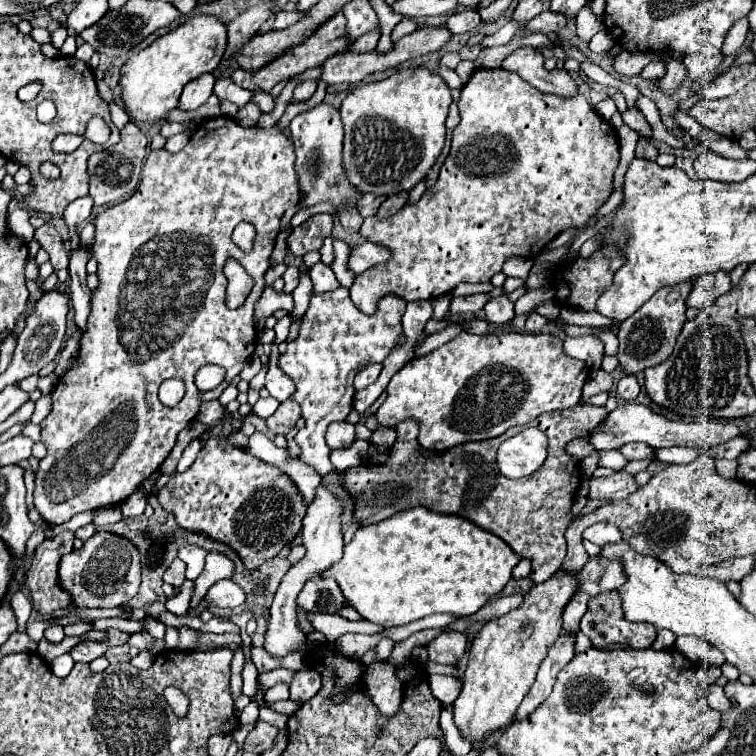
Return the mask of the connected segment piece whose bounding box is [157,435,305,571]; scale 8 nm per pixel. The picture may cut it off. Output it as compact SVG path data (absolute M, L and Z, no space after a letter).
M211 435L207 445L201 447L195 463L185 473L175 473L171 481L159 491L159 503L169 513L175 515L177 523L191 531L207 535L213 541L229 545L247 571L259 569L265 561L279 555L279 551L289 545L301 531L301 521L305 517L305 501L297 485L281 473L275 465L269 465L253 457L247 449L233 447L227 443L227 435Z

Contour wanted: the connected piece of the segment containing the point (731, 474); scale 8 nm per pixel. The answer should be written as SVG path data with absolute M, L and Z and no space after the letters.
M717 459L717 473L721 473L725 479L735 479L735 461Z

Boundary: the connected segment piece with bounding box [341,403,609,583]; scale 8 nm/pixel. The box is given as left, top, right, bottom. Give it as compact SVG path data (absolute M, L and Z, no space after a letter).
M579 403L573 409L543 413L531 421L529 427L537 427L547 435L549 457L537 473L517 481L499 475L495 455L505 439L521 431L519 427L513 427L509 433L495 439L463 443L437 457L423 457L419 451L421 447L417 445L417 425L413 425L413 421L405 421L405 425L395 427L397 443L385 465L363 463L341 475L343 485L355 501L355 521L361 525L379 523L399 511L419 505L437 513L461 515L501 537L519 557L531 559L529 577L533 583L543 583L559 571L565 559L567 545L563 535L573 519L571 505L583 479L579 459L565 451L567 443L573 439L589 439L607 415L605 407Z

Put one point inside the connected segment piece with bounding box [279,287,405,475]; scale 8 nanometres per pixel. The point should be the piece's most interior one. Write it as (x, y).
(321, 361)

